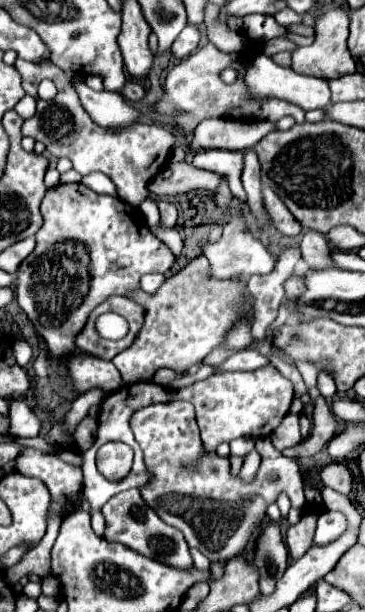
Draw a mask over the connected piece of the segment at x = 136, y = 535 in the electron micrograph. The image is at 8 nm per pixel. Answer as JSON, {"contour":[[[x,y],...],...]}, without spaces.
{"contour":[[[129,489],[123,491],[115,497],[111,497],[103,509],[101,509],[105,521],[107,521],[107,529],[105,529],[105,539],[107,541],[117,541],[123,543],[125,547],[139,551],[143,555],[149,555],[151,559],[159,559],[161,563],[179,567],[179,569],[187,569],[193,565],[191,555],[189,555],[189,547],[187,541],[183,539],[183,535],[179,535],[179,531],[175,531],[175,527],[167,527],[167,523],[163,523],[155,511],[151,511],[151,507],[147,507],[147,503],[143,503],[139,489]]]}

